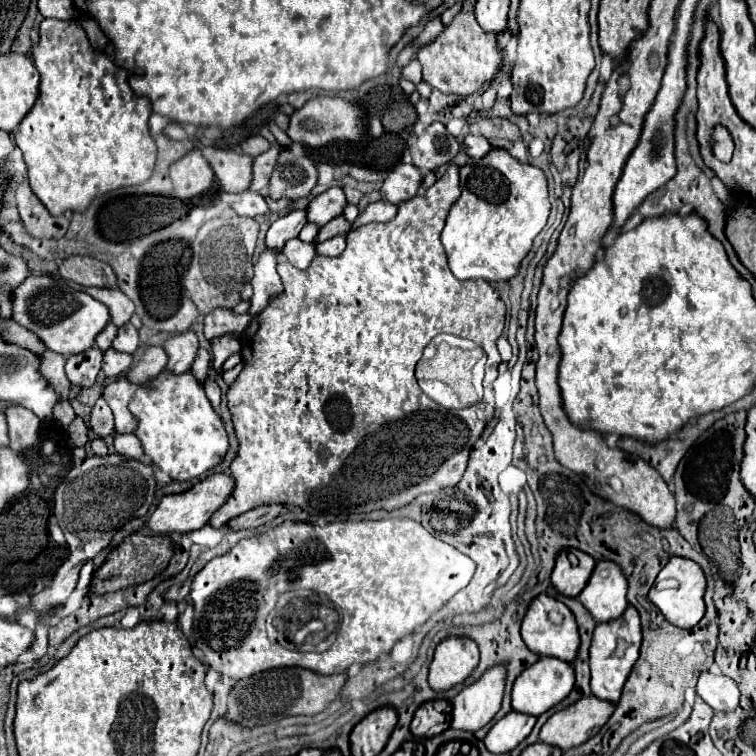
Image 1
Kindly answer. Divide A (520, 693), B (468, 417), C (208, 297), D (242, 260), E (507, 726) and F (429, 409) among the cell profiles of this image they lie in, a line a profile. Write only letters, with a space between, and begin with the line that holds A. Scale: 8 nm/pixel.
A
B F
C D
E

